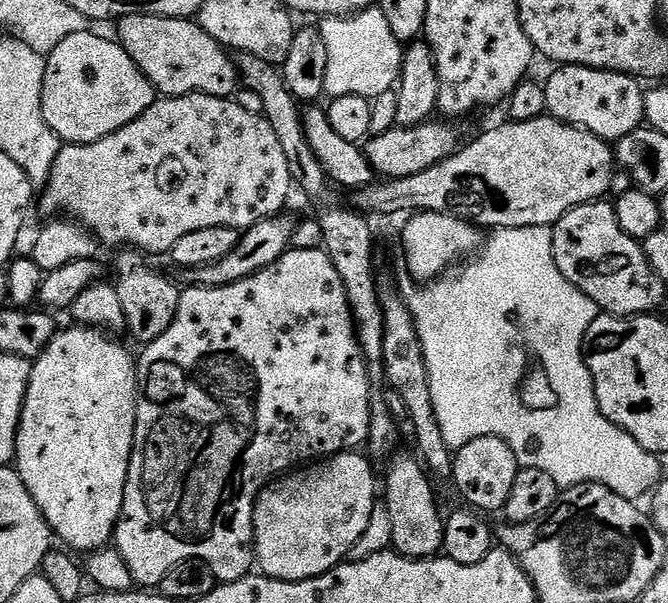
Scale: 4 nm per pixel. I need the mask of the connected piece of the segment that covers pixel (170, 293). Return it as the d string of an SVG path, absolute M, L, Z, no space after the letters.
M128 250L125 253L116 264L120 277L114 280L114 287L118 294L118 302L122 302L126 332L129 332L140 346L147 346L154 343L172 325L178 310L181 289L175 288L162 273L155 272L144 261L147 259L139 251Z

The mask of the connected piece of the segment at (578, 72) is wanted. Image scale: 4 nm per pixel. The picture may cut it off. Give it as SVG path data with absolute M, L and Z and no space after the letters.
M565 64L557 67L555 71L556 73L544 84L546 106L555 119L564 124L573 124L575 128L584 128L590 134L609 142L626 138L626 134L644 124L645 89L640 88L641 81L637 77L628 76L624 72L607 72L577 64Z

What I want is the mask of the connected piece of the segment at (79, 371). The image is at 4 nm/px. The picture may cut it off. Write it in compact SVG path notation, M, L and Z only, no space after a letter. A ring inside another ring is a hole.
M71 326L65 330L57 331L56 336L40 351L40 355L31 361L32 373L28 378L28 389L24 395L24 409L20 415L20 425L16 431L16 459L14 467L20 473L22 482L34 498L38 510L46 518L46 522L52 527L55 539L60 540L73 553L87 554L97 551L113 539L116 523L120 520L120 511L124 505L124 491L128 481L128 467L132 457L132 443L134 442L134 430L136 429L136 387L137 361L116 340L111 340L107 331L87 326Z

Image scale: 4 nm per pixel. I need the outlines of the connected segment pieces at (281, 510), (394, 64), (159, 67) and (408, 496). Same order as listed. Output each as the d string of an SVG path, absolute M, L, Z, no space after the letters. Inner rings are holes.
M356 450L339 452L337 456L293 470L261 490L254 506L254 542L255 563L263 575L275 580L309 580L345 563L354 542L362 538L362 530L370 526L372 511L378 506L378 480L376 484L376 476L372 473L373 461L367 455L360 454Z
M369 6L355 14L333 16L319 25L322 38L326 42L326 84L324 96L367 96L386 94L397 87L400 78L400 67L404 61L404 48L398 38L394 38L394 30L390 30L390 22L382 14L378 6Z
M126 16L119 21L118 27L118 42L128 51L130 58L134 58L138 70L142 70L142 74L156 87L161 97L189 96L192 92L201 92L207 96L228 98L237 91L238 69L233 57L224 45L210 38L210 34L206 34L206 30L202 30L199 23L174 16Z
M400 450L389 459L386 482L384 484L383 481L382 484L383 489L384 486L386 488L384 507L387 510L387 516L390 518L391 547L401 556L410 557L412 560L431 559L443 549L445 519L442 512L440 516L440 512L433 501L434 492L431 477L427 474L423 463L413 453L410 454Z

